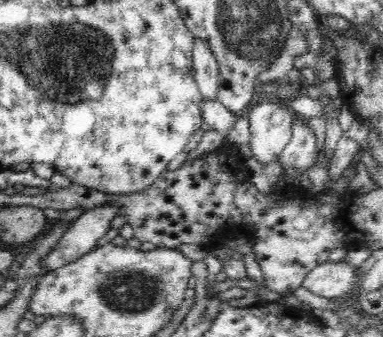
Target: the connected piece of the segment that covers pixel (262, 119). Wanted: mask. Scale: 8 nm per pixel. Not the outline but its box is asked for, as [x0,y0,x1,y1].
[244,98,295,166]

